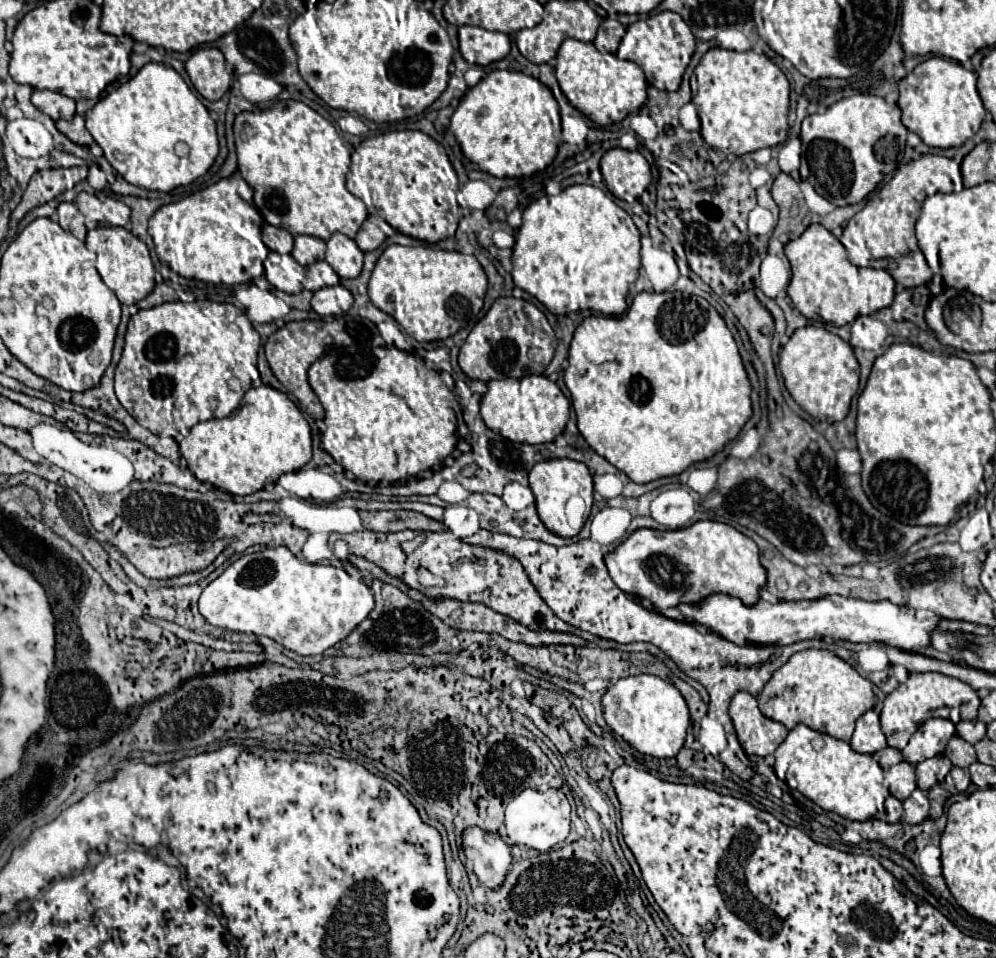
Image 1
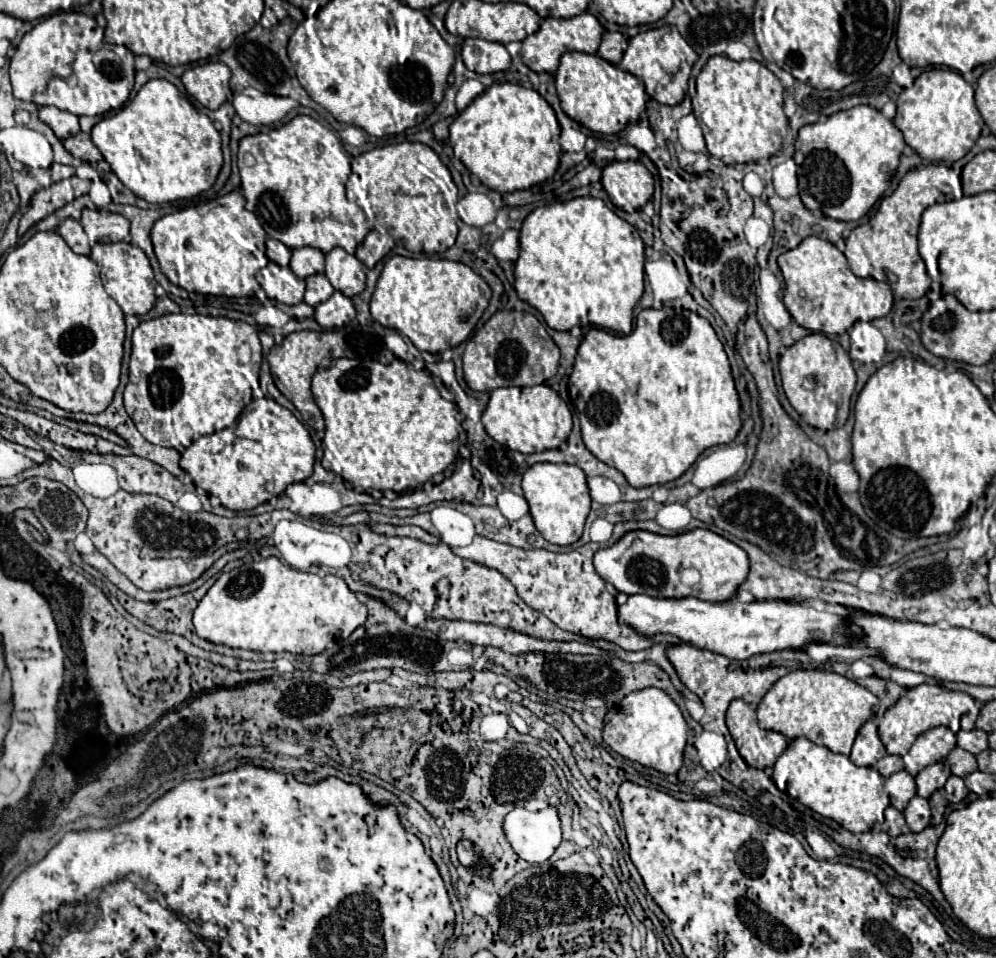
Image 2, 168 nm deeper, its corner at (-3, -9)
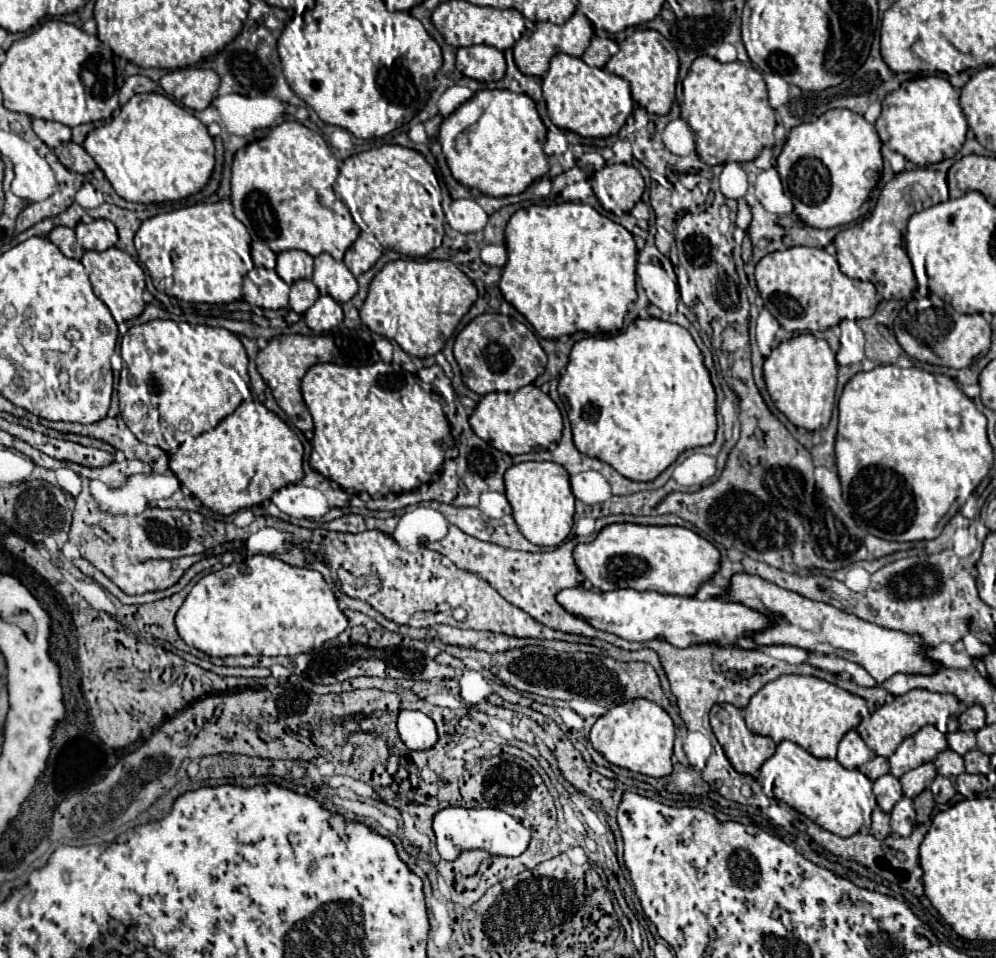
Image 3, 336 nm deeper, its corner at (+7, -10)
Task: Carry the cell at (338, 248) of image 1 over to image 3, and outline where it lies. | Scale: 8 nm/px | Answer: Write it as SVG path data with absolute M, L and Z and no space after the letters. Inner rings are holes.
M320 254L314 258L312 282L316 284L320 294L328 294L340 304L348 302L358 292L358 284L352 272L344 262L334 260L330 254Z

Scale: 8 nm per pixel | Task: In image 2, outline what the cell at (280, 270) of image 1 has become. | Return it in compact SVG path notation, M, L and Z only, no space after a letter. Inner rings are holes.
M268 263L258 273L258 283L266 291L272 301L298 305L304 299L304 279L296 277L290 267L280 267L276 263Z

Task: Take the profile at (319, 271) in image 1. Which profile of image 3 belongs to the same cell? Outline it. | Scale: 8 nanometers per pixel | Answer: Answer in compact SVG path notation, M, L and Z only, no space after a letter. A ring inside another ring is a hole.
M298 280L290 286L290 310L296 314L304 314L320 296L318 288L314 286L312 280Z

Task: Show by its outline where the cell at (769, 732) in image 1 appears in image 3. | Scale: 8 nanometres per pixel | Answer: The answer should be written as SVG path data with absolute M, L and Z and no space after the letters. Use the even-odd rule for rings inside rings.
M714 704L712 710L710 710L710 726L712 726L712 732L714 736L718 738L720 746L724 748L724 754L726 758L730 760L730 764L734 766L736 772L740 774L750 774L754 776L760 766L774 754L776 750L776 744L772 738L768 736L758 736L754 732L750 732L744 724L744 718L742 718L742 712L732 706L732 704Z

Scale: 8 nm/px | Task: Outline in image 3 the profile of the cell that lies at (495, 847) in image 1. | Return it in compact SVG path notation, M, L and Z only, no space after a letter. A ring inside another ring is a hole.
M444 808L432 818L432 830L436 836L436 848L438 854L452 862L456 860L462 852L468 850L486 850L488 854L494 856L520 856L530 842L530 830L524 828L520 822L516 822L510 814L488 808L488 810L478 810L478 808Z

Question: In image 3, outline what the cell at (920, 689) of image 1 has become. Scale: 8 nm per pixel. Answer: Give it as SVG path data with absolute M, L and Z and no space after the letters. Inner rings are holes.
M910 690L902 696L896 696L890 704L880 706L868 720L860 722L856 732L862 736L862 740L868 744L868 748L878 756L892 756L898 744L916 734L926 724L934 725L944 734L949 732L948 721L960 714L960 702L952 694L936 694L930 690Z

